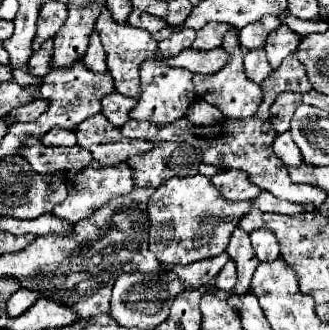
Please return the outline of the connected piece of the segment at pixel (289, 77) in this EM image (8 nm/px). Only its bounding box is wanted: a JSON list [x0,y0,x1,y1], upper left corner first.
[255,55,311,119]

